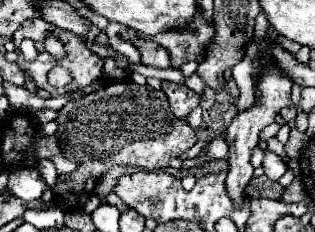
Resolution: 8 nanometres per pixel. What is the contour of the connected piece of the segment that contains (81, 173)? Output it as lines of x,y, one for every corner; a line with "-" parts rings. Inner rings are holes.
112,82
104,90
92,92
80,100
68,102
58,112
58,136
62,142
62,148
66,150
66,156
74,156
78,160
78,170
68,176
58,176
58,184
54,188
54,194
66,204
68,210
80,208
90,194
94,192
98,180
114,166
134,166
140,170
158,170
166,168
170,158
180,156
182,152
190,150
196,144
194,130
188,126
186,120
178,120
168,106
168,100
162,90
154,90
148,84
138,86
134,82

